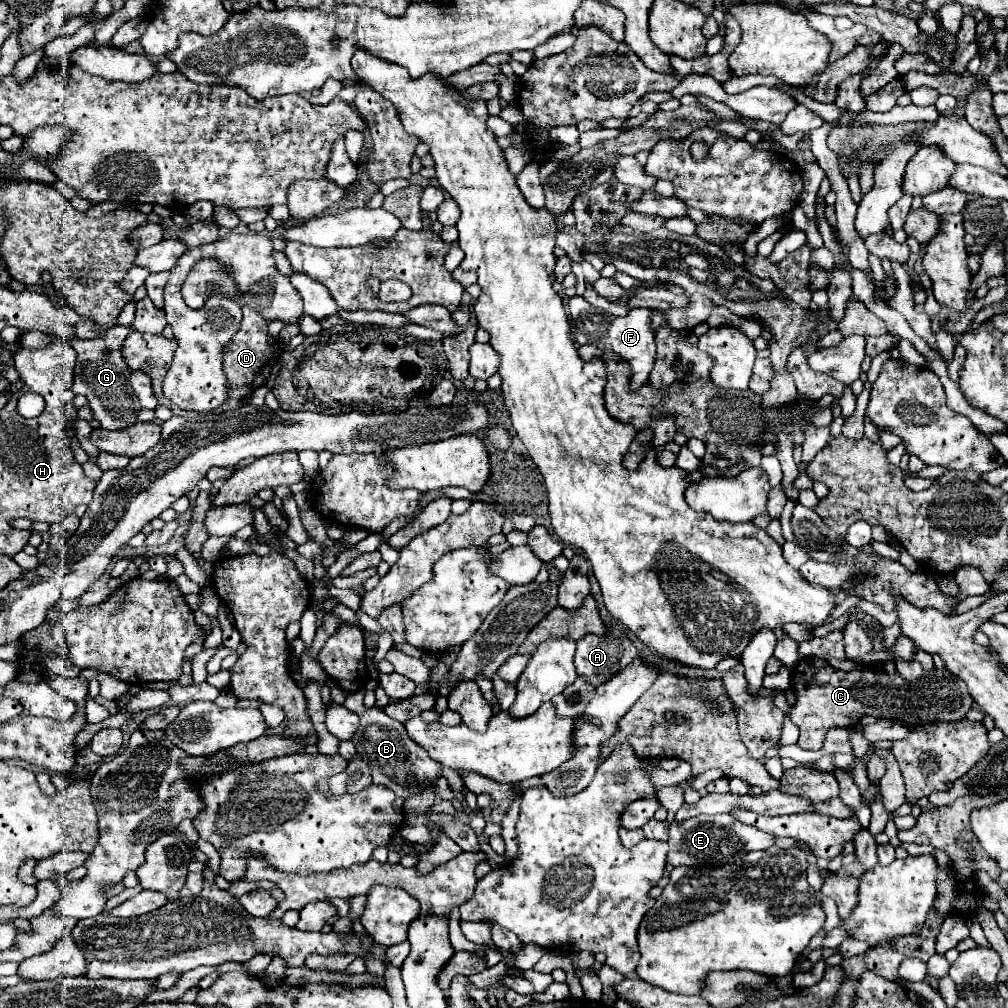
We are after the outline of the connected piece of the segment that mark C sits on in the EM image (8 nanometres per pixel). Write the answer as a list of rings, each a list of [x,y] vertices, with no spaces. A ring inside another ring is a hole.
[[[804,657],[792,667],[792,689],[798,697],[798,701],[790,711],[790,719],[800,729],[798,745],[802,749],[810,749],[810,751],[818,751],[822,747],[828,729],[858,725],[860,717],[866,713],[876,719],[894,719],[894,721],[902,721],[906,725],[918,725],[918,723],[932,723],[932,721],[960,721],[976,705],[972,701],[972,695],[968,693],[968,687],[964,685],[964,681],[960,681],[956,675],[948,673],[948,669],[932,669],[932,673],[928,673],[926,677],[922,677],[918,681],[906,681],[898,671],[886,673],[876,667],[864,667],[864,669],[854,669],[854,671],[834,669],[820,657]]]

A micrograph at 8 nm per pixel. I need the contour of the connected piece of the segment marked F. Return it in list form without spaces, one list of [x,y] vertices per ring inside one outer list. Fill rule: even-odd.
[[[576,295],[568,301],[568,311],[570,311],[570,325],[572,325],[576,345],[596,345],[602,351],[616,353],[630,367],[630,387],[638,391],[642,385],[646,385],[654,365],[654,357],[656,357],[654,331],[650,325],[650,315],[652,315],[650,309],[644,309],[644,307],[632,309],[626,317],[616,317],[616,319],[600,317],[598,309],[586,303],[584,297]]]

